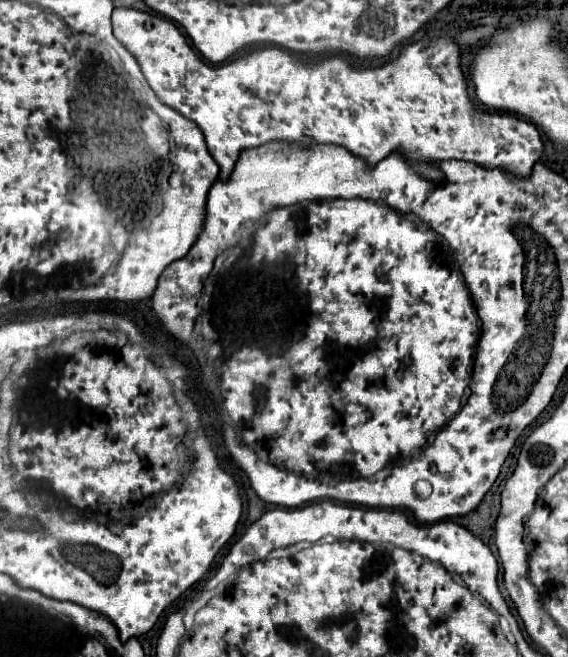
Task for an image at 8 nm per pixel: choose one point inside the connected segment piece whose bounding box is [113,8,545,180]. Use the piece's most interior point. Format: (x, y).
(418, 105)

